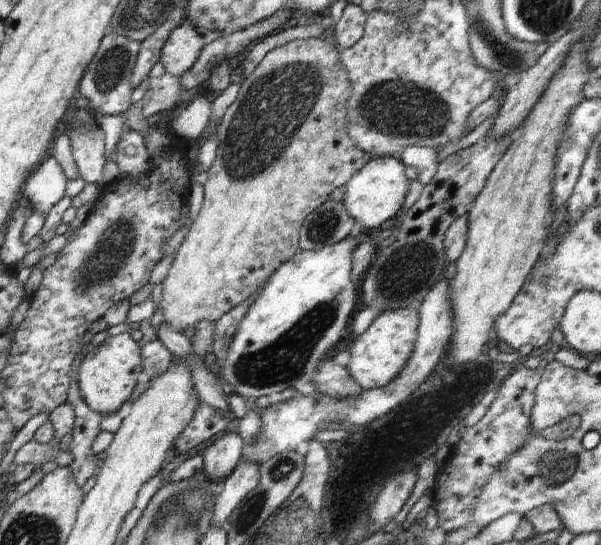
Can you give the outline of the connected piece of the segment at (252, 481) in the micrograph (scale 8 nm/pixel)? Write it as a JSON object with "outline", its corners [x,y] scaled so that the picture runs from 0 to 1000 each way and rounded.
{"outline":[[[406,839],[388,859],[369,890],[369,903],[359,914],[351,965],[376,965],[383,941],[398,927],[398,921],[418,899],[429,892],[431,851]]]}

